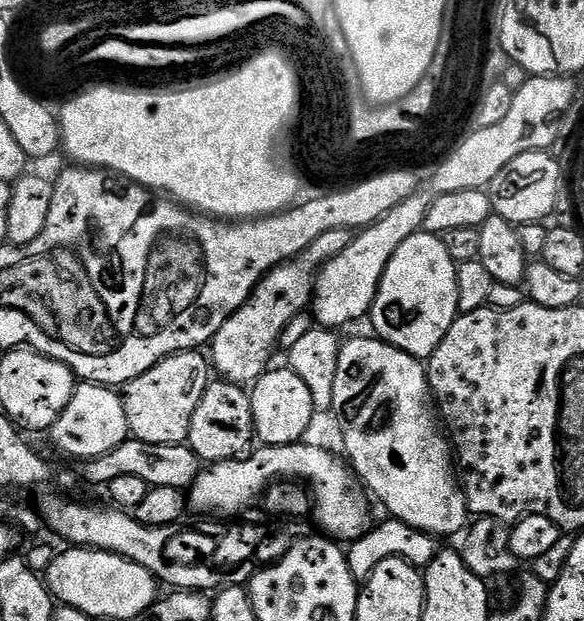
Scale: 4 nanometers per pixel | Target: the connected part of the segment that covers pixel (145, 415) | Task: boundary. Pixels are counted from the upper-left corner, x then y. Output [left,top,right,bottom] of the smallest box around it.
[120,350,211,444]

